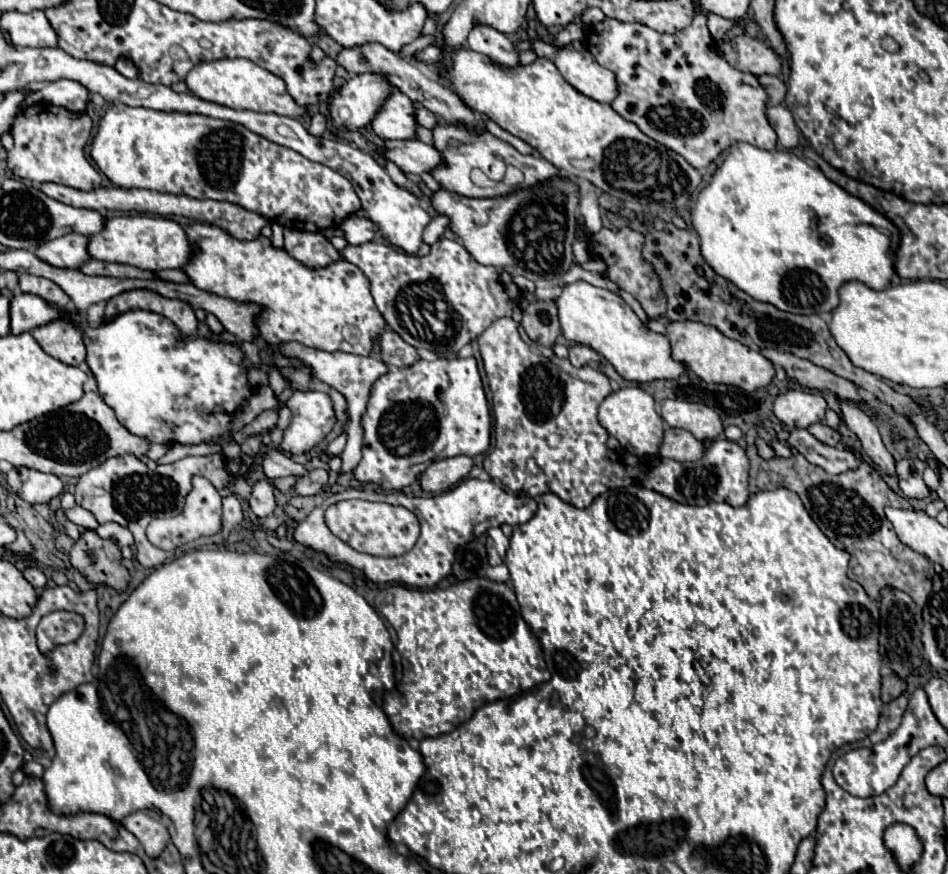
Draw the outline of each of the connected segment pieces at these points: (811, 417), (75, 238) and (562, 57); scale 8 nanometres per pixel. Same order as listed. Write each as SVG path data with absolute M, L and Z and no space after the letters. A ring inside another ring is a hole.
M789 390L779 394L773 404L775 416L789 428L809 428L815 422L823 422L827 402L819 392Z
M67 234L57 240L49 240L41 244L35 254L57 268L79 268L81 262L89 262L91 256L87 252L89 238L83 234Z
M563 48L555 56L555 66L563 74L563 78L581 94L587 98L593 98L597 102L611 104L617 96L617 80L615 74L603 66L597 64L591 52L587 50L573 50Z

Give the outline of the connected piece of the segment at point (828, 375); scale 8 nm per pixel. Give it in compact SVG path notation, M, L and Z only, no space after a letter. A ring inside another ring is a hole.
M761 350L761 352L775 366L785 368L789 378L799 380L803 386L807 386L811 390L831 390L839 398L847 398L851 402L863 402L859 386L833 374L831 370L825 370L825 368L821 368L809 360L797 358L795 354L789 354L789 352L779 352L779 350Z

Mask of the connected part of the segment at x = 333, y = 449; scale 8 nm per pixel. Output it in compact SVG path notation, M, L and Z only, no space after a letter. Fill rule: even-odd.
M341 434L339 438L335 438L333 442L327 444L325 454L327 454L327 456L339 456L339 454L343 452L343 448L345 448L345 442L347 442L347 438L345 438L345 434Z

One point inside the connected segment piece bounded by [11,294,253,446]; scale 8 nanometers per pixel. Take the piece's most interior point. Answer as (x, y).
(167, 389)

